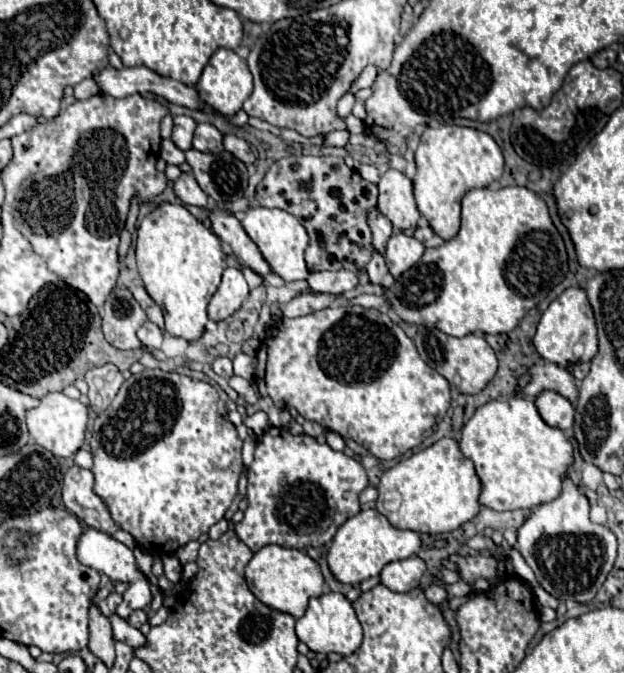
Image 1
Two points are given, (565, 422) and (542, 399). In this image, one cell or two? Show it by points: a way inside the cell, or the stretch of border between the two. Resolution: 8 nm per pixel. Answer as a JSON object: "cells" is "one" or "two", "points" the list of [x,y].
{"cells":"one","points":[[569,413],[559,408]]}

